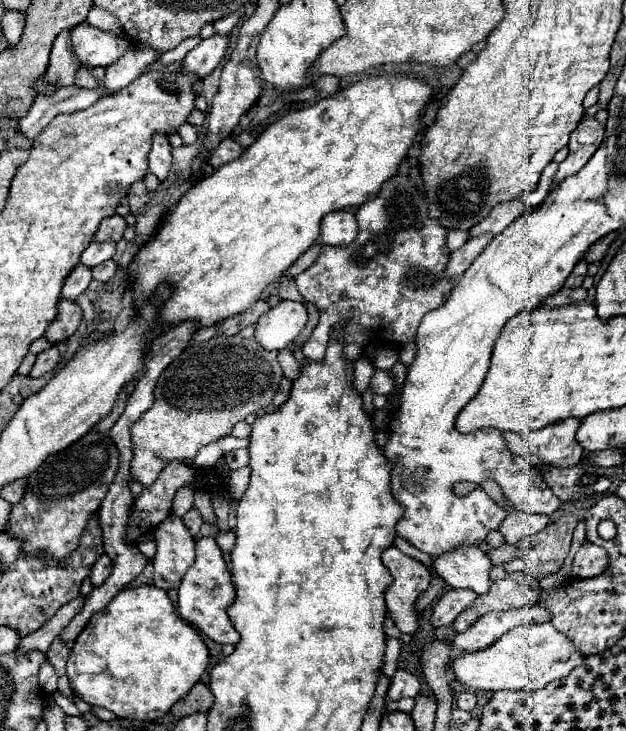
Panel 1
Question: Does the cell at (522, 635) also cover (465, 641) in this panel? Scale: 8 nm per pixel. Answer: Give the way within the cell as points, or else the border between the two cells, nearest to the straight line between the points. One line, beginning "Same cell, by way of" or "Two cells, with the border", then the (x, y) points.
Two cells, with the border (455, 653), (474, 652), (488, 648), (493, 642), (496, 642), (501, 636), (504, 636), (509, 630), (517, 626), (550, 621)

